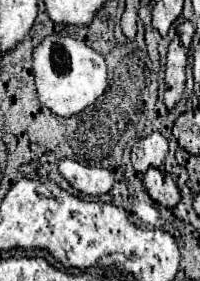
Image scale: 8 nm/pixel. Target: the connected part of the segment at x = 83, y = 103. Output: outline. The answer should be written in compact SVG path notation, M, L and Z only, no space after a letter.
M50 34L34 48L34 82L40 102L58 116L70 118L90 106L108 86L104 56L92 50L84 40L68 34Z

